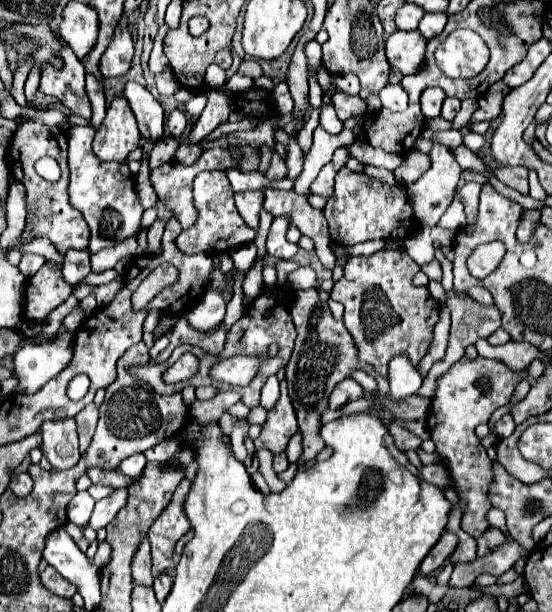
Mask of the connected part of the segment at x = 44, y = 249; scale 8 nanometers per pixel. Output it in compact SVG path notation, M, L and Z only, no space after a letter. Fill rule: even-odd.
M44 237L30 241L30 243L22 249L23 255L27 253L40 253L46 261L54 261L54 263L62 263L62 261L64 261L64 257L56 251L56 247L54 247L48 239L44 239Z

